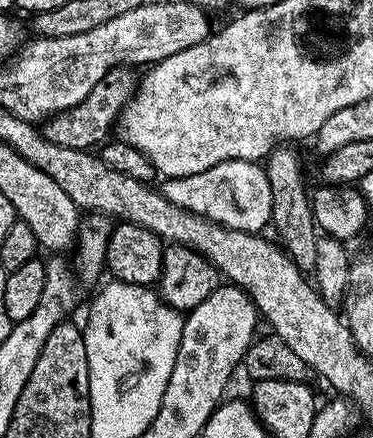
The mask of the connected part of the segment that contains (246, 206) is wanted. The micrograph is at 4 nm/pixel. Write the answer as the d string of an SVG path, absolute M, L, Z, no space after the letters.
M227 160L202 170L202 174L174 176L163 181L164 197L174 206L188 210L230 230L257 234L272 222L272 195L267 171L255 160Z

